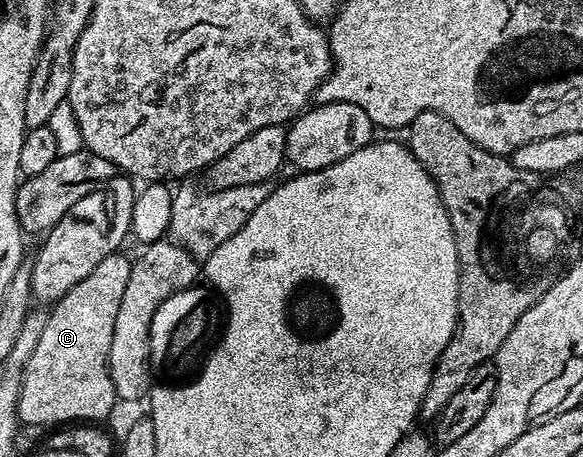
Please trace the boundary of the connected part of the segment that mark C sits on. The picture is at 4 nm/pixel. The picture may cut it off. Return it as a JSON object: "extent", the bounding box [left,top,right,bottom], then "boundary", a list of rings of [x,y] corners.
{"extent":[17,252,133,428],"boundary":[[[118,252],[107,256],[107,260],[100,262],[87,277],[79,280],[71,292],[52,303],[47,324],[43,324],[43,336],[39,336],[39,344],[35,344],[31,360],[27,360],[17,405],[17,417],[22,423],[43,424],[48,428],[58,424],[81,424],[86,420],[97,420],[93,418],[107,417],[113,405],[118,405],[115,384],[111,384],[109,375],[109,349],[111,332],[115,332],[115,315],[119,312],[119,304],[133,267],[132,261],[123,255]]]}

